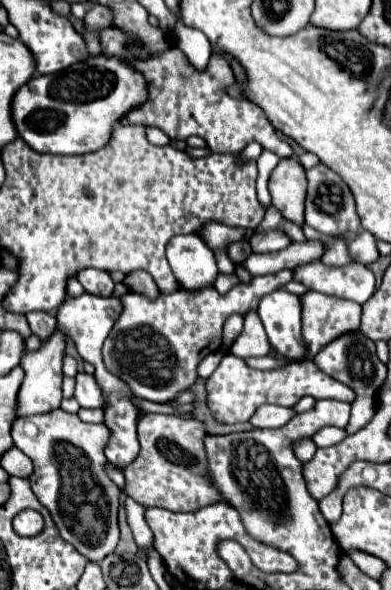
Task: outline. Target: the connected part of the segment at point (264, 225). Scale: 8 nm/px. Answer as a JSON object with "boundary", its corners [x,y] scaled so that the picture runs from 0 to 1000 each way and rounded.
{"boundary":[[[696,349],[696,353],[680,356],[680,366],[675,366],[675,373],[665,376],[665,383],[650,390],[650,397],[675,393],[675,390],[706,390],[706,386],[716,383],[716,376],[721,376],[721,366],[716,366],[711,356],[701,356],[701,349]]]}

